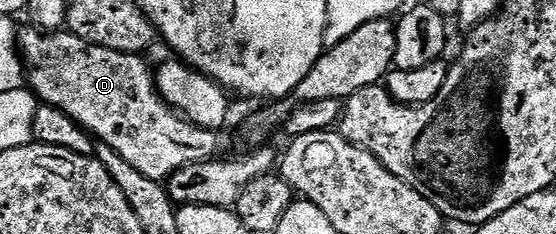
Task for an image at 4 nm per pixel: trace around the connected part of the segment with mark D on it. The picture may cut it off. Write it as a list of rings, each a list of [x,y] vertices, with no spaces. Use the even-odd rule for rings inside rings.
[[[39,27],[21,28],[18,33],[18,52],[26,66],[26,81],[33,93],[43,104],[53,105],[62,111],[66,111],[66,115],[70,115],[70,119],[74,119],[83,127],[87,133],[92,134],[93,138],[99,144],[106,147],[114,147],[114,151],[118,151],[118,155],[122,155],[122,159],[126,159],[126,163],[131,163],[137,171],[142,171],[142,175],[146,175],[146,179],[154,179],[161,183],[167,182],[168,178],[172,176],[174,171],[178,171],[187,165],[194,163],[202,163],[203,161],[210,161],[221,156],[220,153],[220,136],[221,134],[214,129],[203,129],[198,127],[192,121],[187,121],[186,118],[176,112],[167,105],[167,103],[160,97],[160,92],[156,90],[156,75],[153,66],[147,65],[144,62],[145,58],[138,53],[123,53],[122,51],[110,51],[106,47],[98,47],[94,43],[90,43],[81,37],[75,37],[71,31],[48,31]]]

